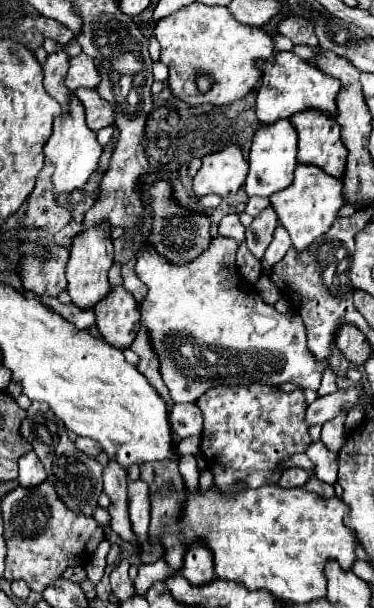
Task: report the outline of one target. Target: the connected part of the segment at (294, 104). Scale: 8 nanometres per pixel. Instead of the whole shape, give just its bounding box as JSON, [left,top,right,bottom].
[256,52,340,124]

